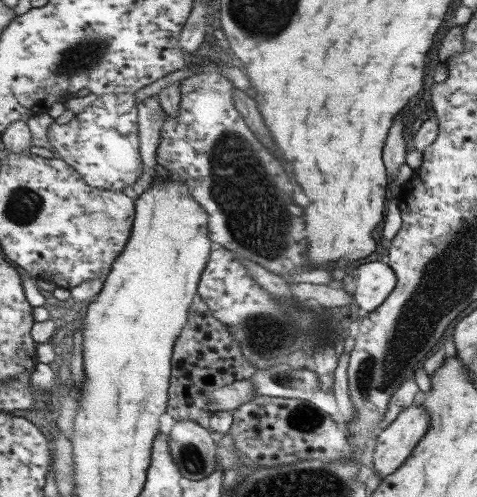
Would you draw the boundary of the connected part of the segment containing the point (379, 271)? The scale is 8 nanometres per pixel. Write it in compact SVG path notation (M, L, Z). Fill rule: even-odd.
M371 261L356 267L350 280L355 303L373 312L385 302L397 283L396 273L381 261Z

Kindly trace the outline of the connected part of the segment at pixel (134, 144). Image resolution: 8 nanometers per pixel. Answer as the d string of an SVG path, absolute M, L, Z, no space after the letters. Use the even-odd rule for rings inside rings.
M124 91L97 95L92 105L75 114L67 124L52 122L46 130L46 136L60 159L74 167L88 186L120 191L134 186L143 174L134 93Z

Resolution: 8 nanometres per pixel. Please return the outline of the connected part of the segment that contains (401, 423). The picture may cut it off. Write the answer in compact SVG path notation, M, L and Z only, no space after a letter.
M415 402L404 407L388 428L377 432L372 450L376 474L383 479L400 468L430 428L428 410Z

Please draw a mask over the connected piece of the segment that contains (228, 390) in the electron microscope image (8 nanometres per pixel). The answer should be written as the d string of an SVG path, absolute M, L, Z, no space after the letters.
M249 379L237 380L212 391L212 401L208 401L208 408L211 412L222 408L233 411L240 405L252 401L254 397L254 384Z

